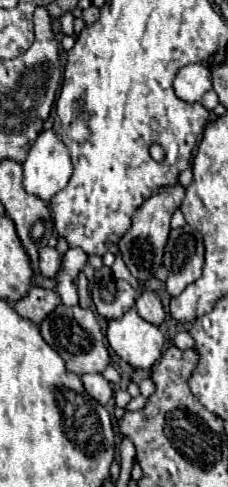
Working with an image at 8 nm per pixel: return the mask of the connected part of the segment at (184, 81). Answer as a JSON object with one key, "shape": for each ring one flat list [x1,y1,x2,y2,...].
{"shape":[[185,65,179,69,173,89,179,99,195,103,211,89,211,71,205,65]]}

